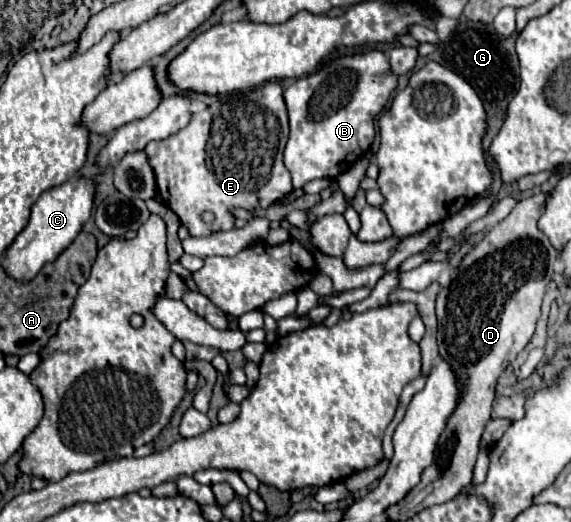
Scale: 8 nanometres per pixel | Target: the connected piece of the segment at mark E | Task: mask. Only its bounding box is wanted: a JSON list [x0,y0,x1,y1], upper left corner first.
[146,82,292,236]

